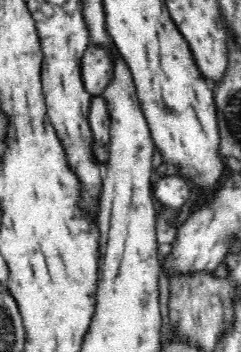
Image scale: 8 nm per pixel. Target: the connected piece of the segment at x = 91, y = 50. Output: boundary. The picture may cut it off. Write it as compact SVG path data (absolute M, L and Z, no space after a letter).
M89 44L81 59L84 87L93 96L99 96L112 81L112 54L104 46Z

